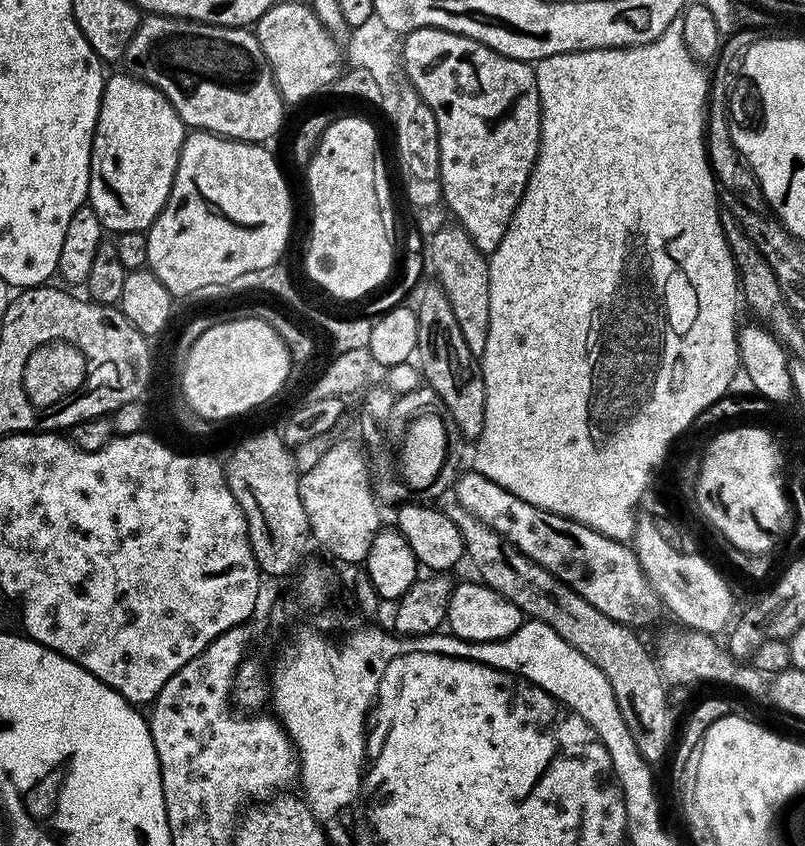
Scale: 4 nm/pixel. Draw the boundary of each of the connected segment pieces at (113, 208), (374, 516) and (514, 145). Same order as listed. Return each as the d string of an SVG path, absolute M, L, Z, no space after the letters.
M131 74L109 75L98 110L98 122L92 139L92 165L87 203L98 214L105 233L147 233L170 198L170 186L178 170L178 158L184 145L186 125L167 98L152 84Z
M333 443L322 454L322 462L303 473L301 492L311 539L315 543L317 540L341 565L364 564L370 554L370 542L382 528L367 458L352 444Z
M419 28L403 37L402 72L408 75L407 83L410 87L423 98L426 106L430 106L430 110L434 110L434 122L438 122L440 191L443 203L445 205L448 203L449 210L456 215L455 223L464 228L466 234L470 234L474 246L478 246L478 250L482 253L491 254L498 246L498 242L502 242L502 234L506 234L508 223L511 222L514 210L526 190L528 179L538 158L538 150L540 149L540 99L538 98L538 86L536 85L536 74L533 65L498 54L493 48L487 48L482 42L457 32L447 32L441 28Z

